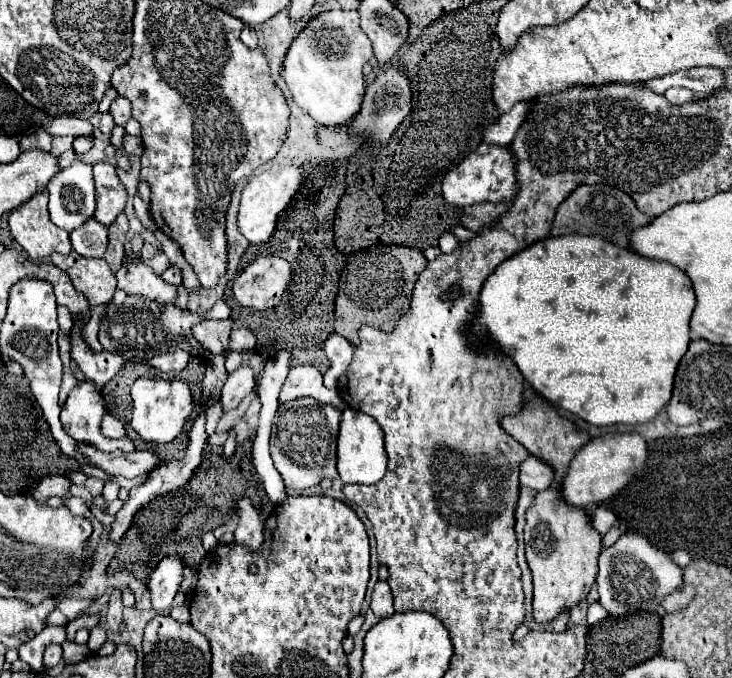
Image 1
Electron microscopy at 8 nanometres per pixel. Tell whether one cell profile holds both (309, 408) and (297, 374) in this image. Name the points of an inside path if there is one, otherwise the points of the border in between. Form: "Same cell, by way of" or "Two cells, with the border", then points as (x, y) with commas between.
Two cells, with the border (280, 403), (288, 402), (300, 397), (311, 397), (315, 400), (318, 400), (319, 402), (333, 405), (335, 408), (337, 408), (337, 410), (342, 411)

